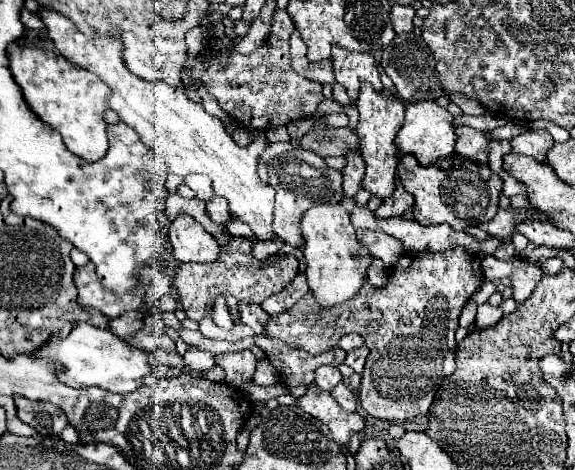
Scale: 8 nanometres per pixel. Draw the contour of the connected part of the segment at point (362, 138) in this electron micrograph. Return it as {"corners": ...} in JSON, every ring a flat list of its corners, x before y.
{"corners":[[361,84,359,98,357,98,355,106,359,110,359,122,357,122,357,128,353,132,359,138,361,156,363,156,365,166,367,166,361,188,365,188,367,192,371,192,379,198,387,198,395,190,399,156,397,156,397,148,395,148,393,140,397,136,397,130,401,128,401,122,403,122,403,116,405,116,405,106,401,104,399,98,395,98,387,92,377,94,369,84]]}

